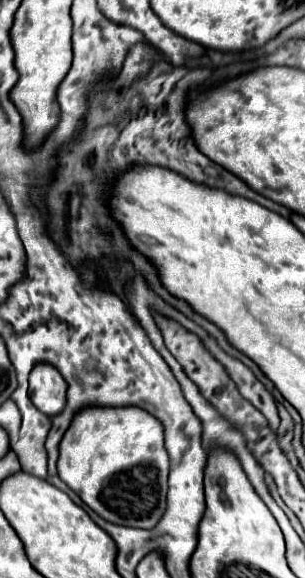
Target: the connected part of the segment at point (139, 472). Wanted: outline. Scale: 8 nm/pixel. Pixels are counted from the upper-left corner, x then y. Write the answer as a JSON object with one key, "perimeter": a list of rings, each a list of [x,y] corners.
{"perimeter":[[[85,407],[61,439],[57,471],[61,481],[73,489],[81,501],[99,517],[115,525],[153,529],[165,511],[165,493],[168,491],[169,456],[163,443],[163,425],[141,407]]]}

